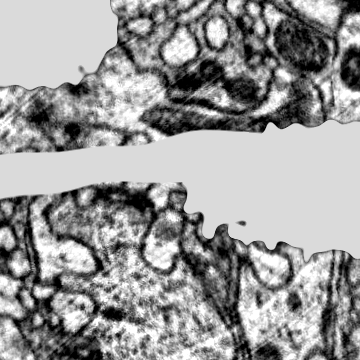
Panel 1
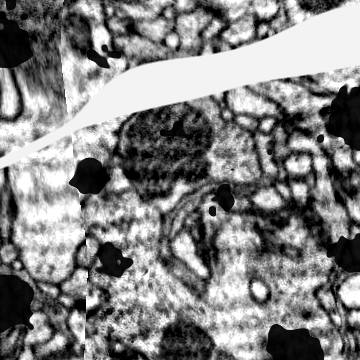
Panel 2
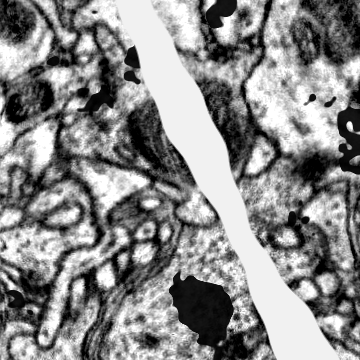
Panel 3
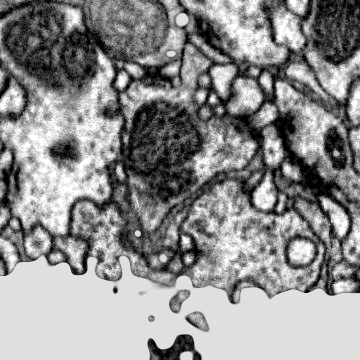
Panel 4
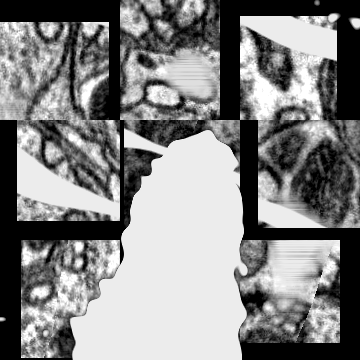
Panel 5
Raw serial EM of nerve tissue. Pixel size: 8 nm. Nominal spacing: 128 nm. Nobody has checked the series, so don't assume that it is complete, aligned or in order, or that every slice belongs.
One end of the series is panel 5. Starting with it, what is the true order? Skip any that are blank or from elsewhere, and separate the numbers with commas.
5, 4, 2, 3, 1

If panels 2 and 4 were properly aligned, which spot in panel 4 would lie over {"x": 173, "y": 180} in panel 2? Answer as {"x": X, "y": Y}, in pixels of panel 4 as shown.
{"x": 168, "y": 180}

